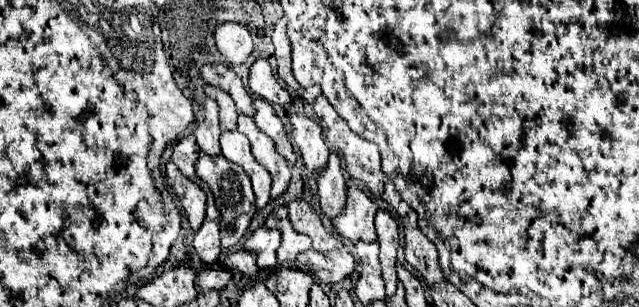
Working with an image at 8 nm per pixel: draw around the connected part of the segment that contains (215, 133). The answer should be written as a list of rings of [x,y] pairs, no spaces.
[[[214,99],[204,101],[204,121],[194,129],[194,137],[200,149],[208,155],[220,155],[220,123],[218,123],[218,105]]]

